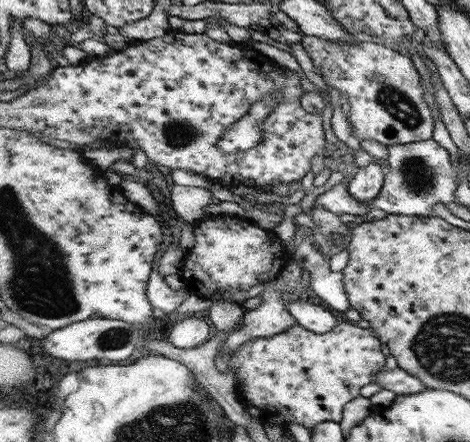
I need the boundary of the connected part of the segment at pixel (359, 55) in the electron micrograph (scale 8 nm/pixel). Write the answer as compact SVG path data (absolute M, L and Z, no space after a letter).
M304 36L300 42L314 66L321 68L321 78L329 90L335 88L339 92L347 119L360 141L375 140L385 146L394 146L431 139L431 110L423 100L419 74L410 57L364 40L361 44L339 44Z

